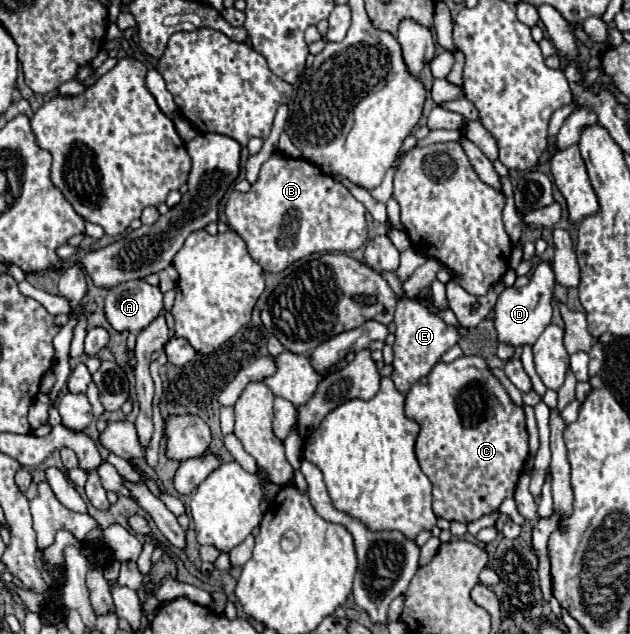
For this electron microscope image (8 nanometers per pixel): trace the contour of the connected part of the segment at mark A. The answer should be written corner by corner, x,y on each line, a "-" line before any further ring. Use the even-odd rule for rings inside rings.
130,280
110,288
104,306
106,318
118,332
140,332
162,312
162,292
144,280

